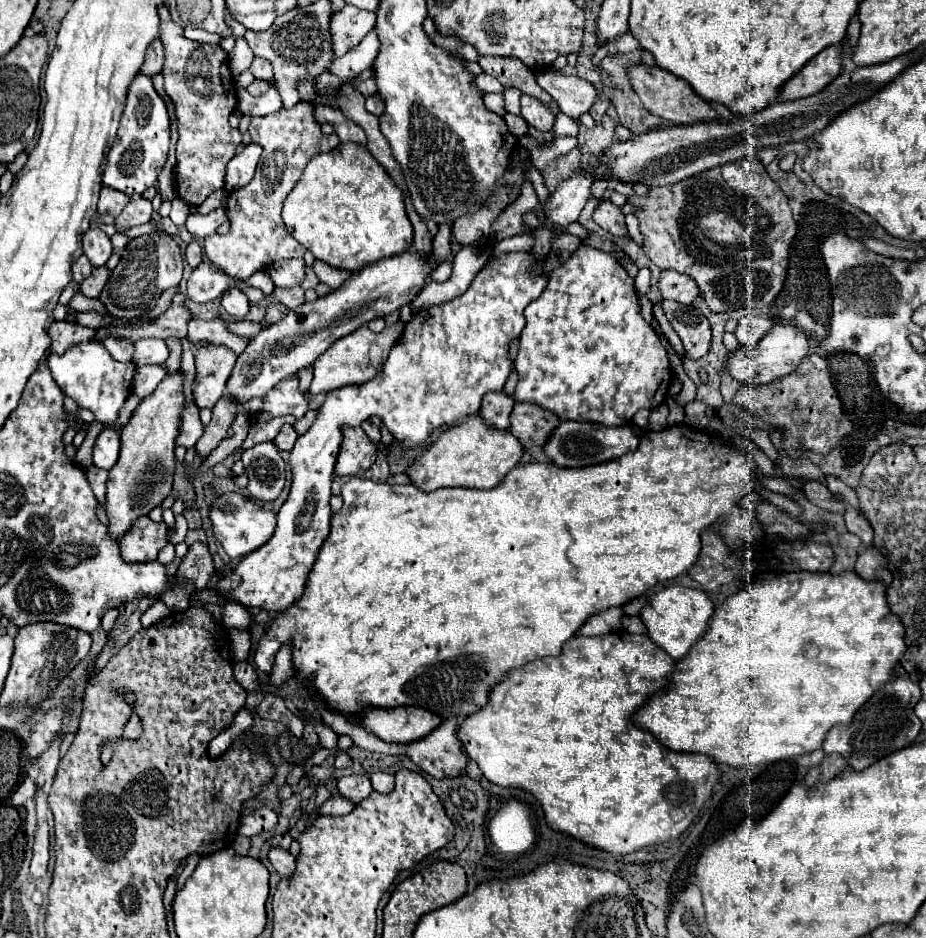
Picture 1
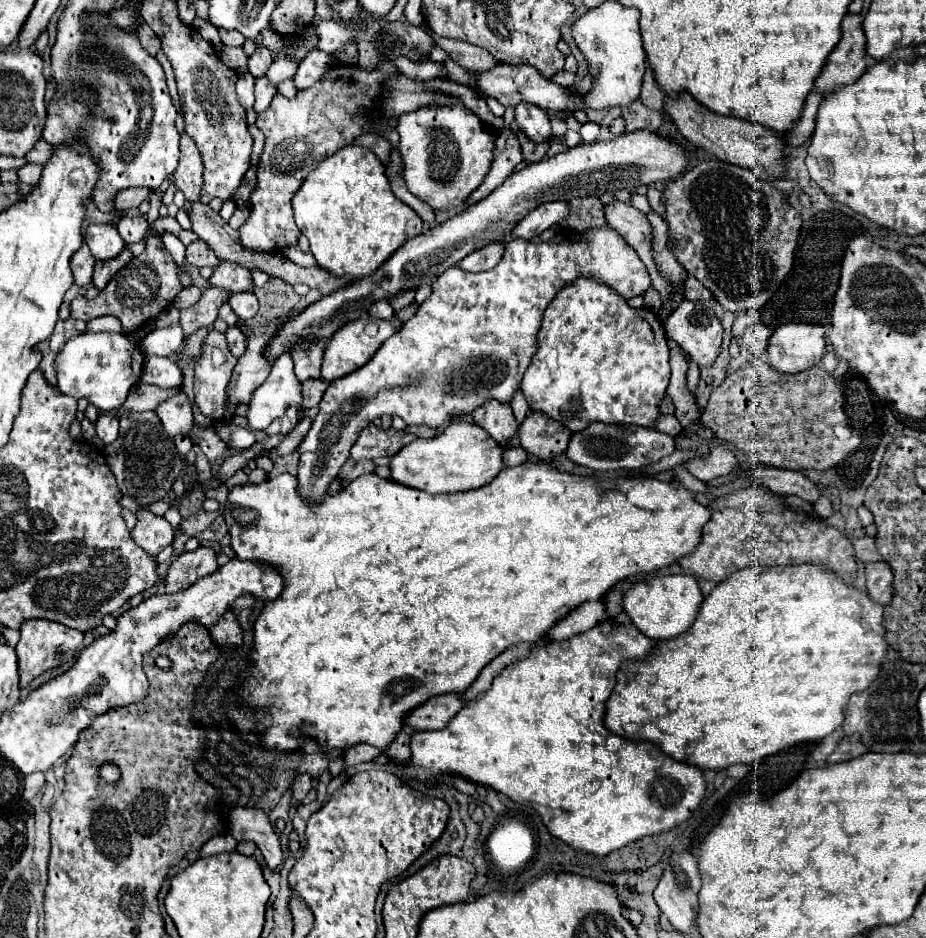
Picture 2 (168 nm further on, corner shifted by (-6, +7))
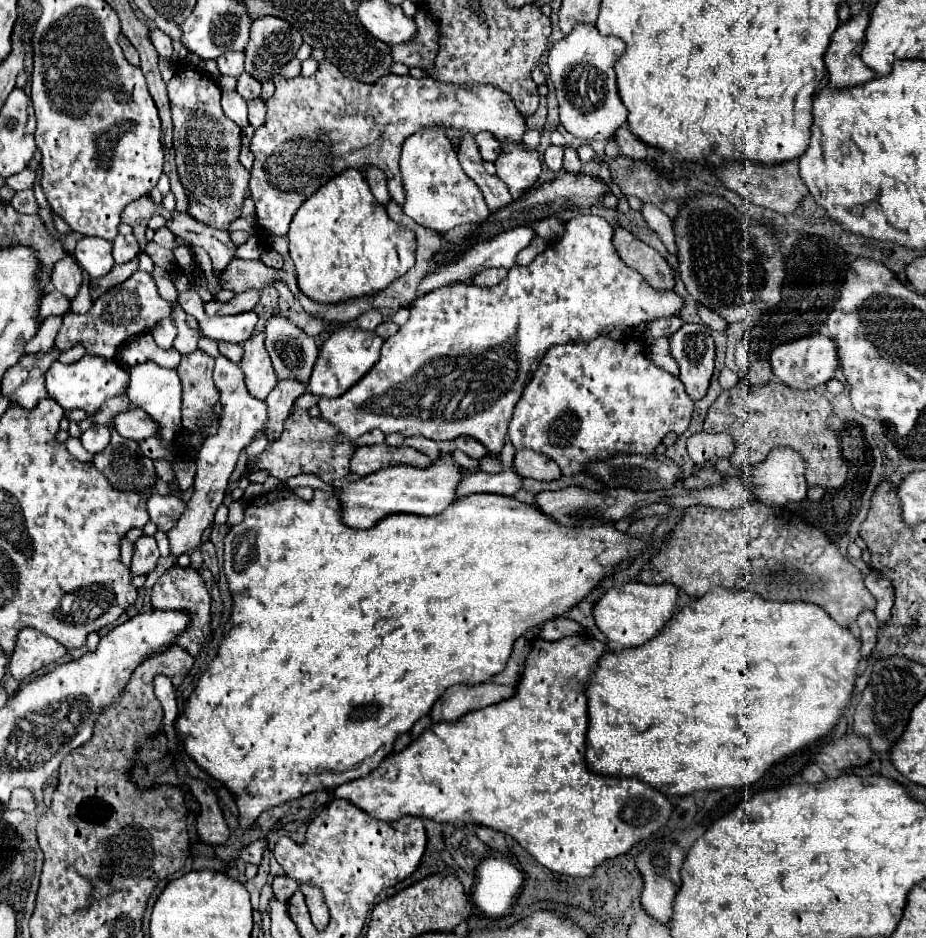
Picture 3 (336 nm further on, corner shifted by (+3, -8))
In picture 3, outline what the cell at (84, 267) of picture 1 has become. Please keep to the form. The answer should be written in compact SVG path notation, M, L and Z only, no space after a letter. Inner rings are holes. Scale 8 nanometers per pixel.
M66 255L64 259L60 259L56 265L54 265L54 271L52 271L52 285L58 293L66 295L68 299L74 299L78 289L80 289L80 283L82 283L82 271L80 267L74 263L74 259L70 255Z

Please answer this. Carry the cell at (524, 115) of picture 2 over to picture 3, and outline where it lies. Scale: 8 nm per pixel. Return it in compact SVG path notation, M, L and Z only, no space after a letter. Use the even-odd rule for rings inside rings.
M504 143L494 165L496 175L504 181L514 201L534 187L542 171L538 153L528 151L522 143Z

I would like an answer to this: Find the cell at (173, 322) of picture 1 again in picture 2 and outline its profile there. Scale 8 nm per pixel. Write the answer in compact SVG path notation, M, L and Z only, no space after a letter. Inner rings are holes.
M211 286L209 290L205 290L201 294L201 300L197 304L193 304L191 308L181 310L181 328L183 328L183 334L189 336L197 328L201 328L201 326L211 328L215 318L217 318L217 310L219 310L219 306L225 300L227 300L227 294L221 292L221 288Z

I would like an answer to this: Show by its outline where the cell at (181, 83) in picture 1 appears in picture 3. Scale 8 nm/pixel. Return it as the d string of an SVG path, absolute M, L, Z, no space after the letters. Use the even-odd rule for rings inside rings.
M180 69L170 81L168 81L168 99L170 99L170 111L172 111L172 123L174 123L174 149L176 149L176 167L180 175L180 183L186 187L186 195L190 199L188 213L200 223L206 223L214 229L228 231L230 223L240 217L242 203L250 195L248 191L248 179L250 173L240 165L240 127L232 123L228 117L224 117L220 107L220 89L210 77L202 71L192 69Z

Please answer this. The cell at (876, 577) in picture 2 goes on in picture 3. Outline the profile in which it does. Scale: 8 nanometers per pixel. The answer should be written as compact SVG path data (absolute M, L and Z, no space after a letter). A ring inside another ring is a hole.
M864 611L860 617L858 617L858 627L860 627L860 641L862 641L862 647L860 647L860 655L862 659L868 659L870 653L874 651L876 647L876 635L878 635L878 621L874 617L872 611Z

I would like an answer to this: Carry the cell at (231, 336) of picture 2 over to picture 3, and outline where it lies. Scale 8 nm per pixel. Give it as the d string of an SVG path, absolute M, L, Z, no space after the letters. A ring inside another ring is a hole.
M220 355L216 359L216 367L214 367L214 383L220 391L220 403L222 403L222 413L218 415L218 431L214 435L206 437L202 447L198 449L198 455L196 455L198 471L196 471L196 479L194 479L194 495L186 503L186 511L178 519L176 527L172 527L168 533L172 557L190 553L192 549L196 549L200 545L202 531L206 527L210 527L214 521L214 513L224 499L230 475L236 467L236 461L238 461L242 449L254 441L258 431L266 429L266 419L268 419L266 403L260 399L254 399L248 393L248 389L244 385L243 372L238 364L232 363Z

